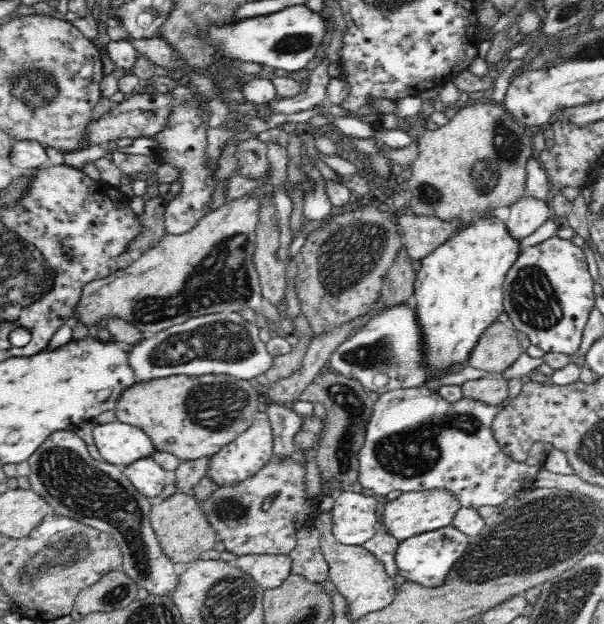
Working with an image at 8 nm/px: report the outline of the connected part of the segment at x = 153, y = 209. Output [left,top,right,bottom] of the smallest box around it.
[127,196,166,256]

